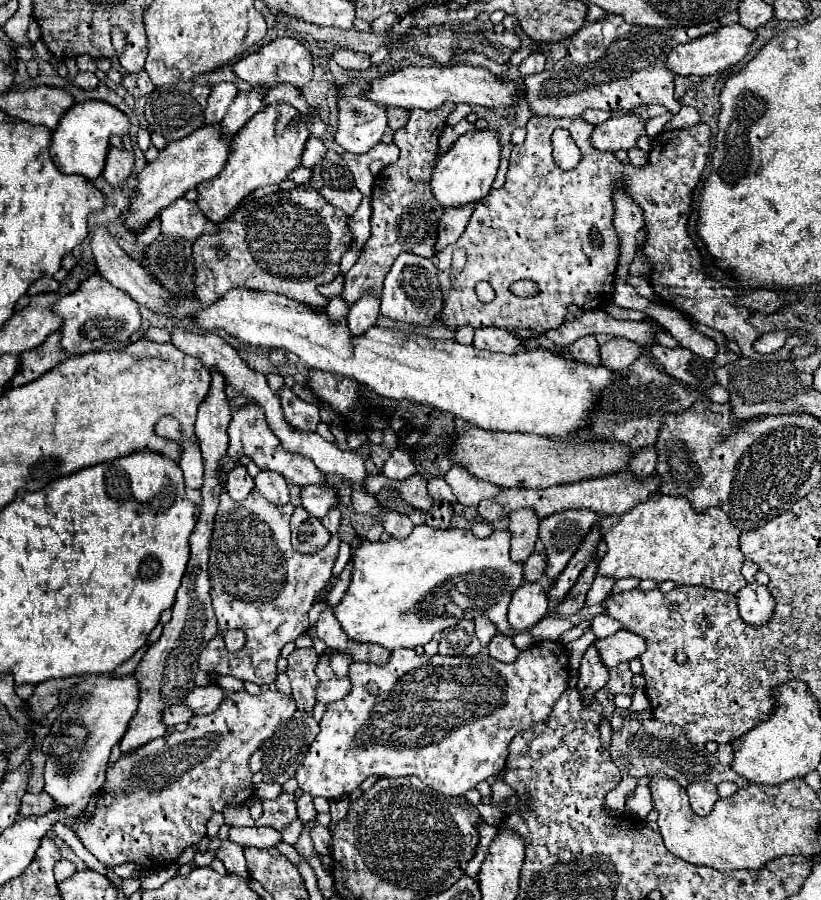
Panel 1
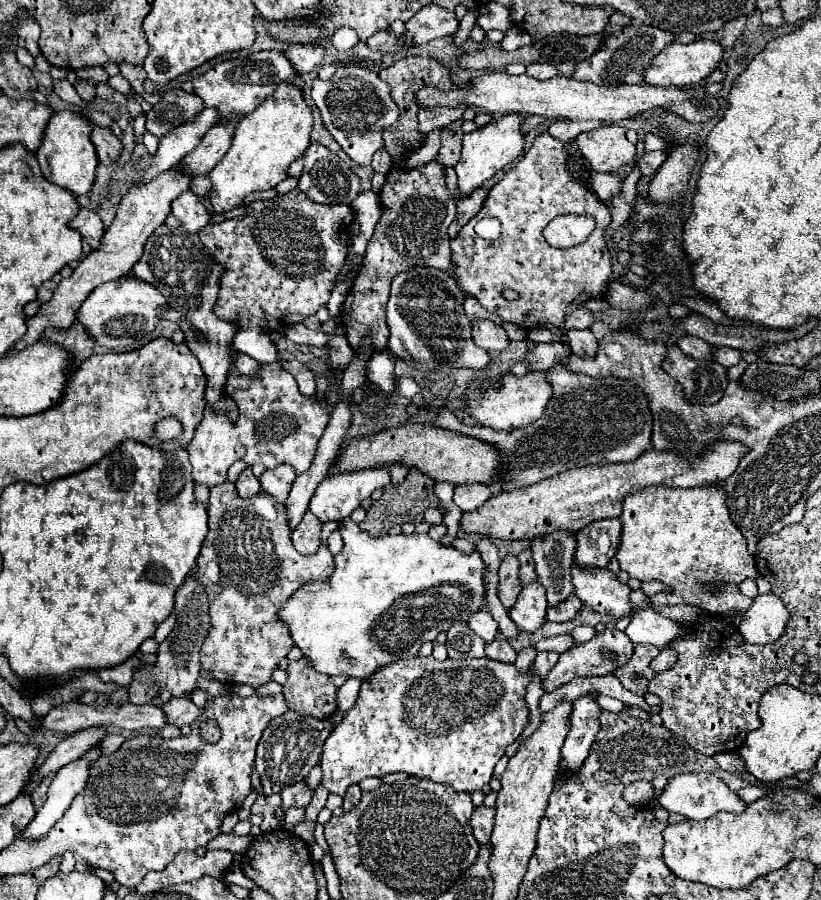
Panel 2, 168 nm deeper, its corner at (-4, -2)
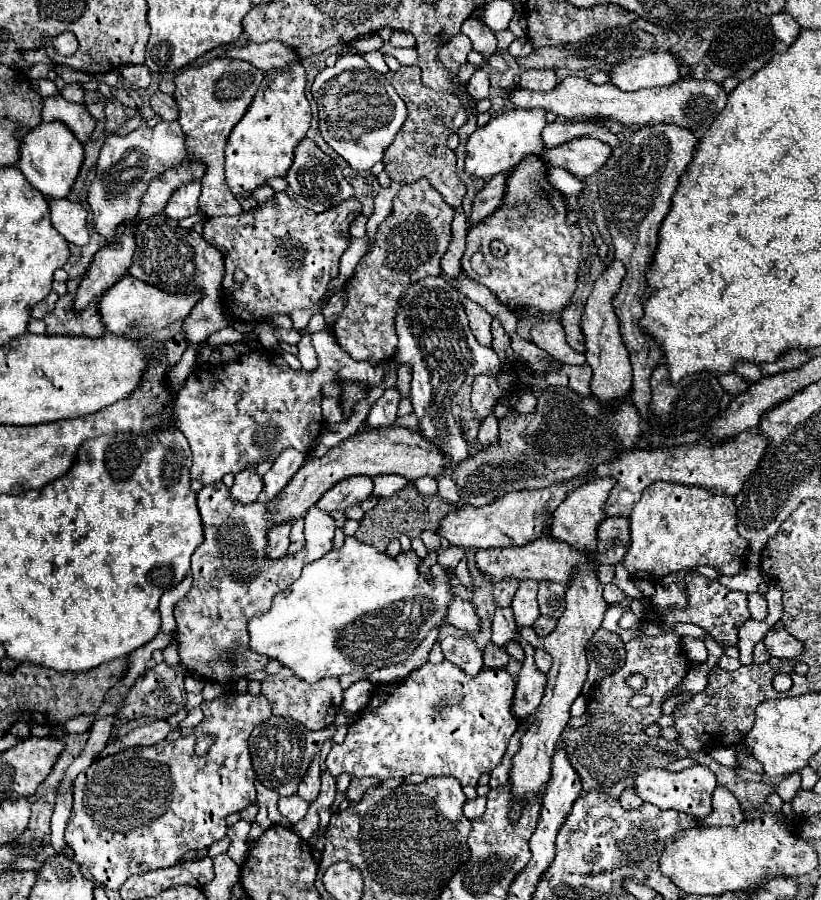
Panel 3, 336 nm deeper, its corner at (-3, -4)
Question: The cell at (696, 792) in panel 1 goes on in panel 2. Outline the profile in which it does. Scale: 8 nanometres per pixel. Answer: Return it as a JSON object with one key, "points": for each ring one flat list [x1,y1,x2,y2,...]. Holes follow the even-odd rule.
{"points":[[685,773,675,775,667,781,665,789,657,795,657,801,661,807,665,807,671,813,681,813,687,819,709,819,717,811,729,811,729,813,743,813,745,803,739,799,737,793,731,793,729,787,715,777,713,773]]}

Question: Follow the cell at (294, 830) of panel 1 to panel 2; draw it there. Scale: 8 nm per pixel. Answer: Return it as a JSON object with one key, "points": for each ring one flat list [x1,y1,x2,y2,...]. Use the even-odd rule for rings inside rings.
{"points":[[291,807,287,813,285,813,285,829,287,831,293,831,293,827,297,823,301,823,305,819,305,809,303,807]]}

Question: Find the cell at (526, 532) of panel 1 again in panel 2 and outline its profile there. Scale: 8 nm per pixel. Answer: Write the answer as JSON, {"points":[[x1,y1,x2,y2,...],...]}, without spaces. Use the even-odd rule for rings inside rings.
{"points":[[507,555,501,561,499,567,499,599,505,607,505,611,509,611,519,595,519,581,517,581,517,571,519,571,519,561,515,555]]}

